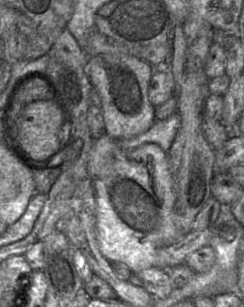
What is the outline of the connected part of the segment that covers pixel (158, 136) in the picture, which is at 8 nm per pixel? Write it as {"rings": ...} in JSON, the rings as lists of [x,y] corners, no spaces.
{"rings":[[[178,112],[164,120],[155,120],[152,126],[144,133],[133,138],[118,140],[124,149],[133,149],[143,144],[154,143],[167,152],[180,127],[180,115]]]}

